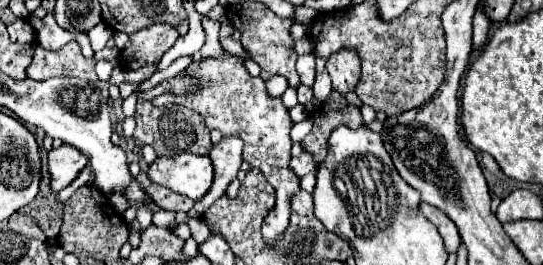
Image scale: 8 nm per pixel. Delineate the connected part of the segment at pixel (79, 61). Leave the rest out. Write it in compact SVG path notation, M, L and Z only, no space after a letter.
M71 40L57 52L37 46L33 62L27 68L27 76L33 80L47 80L55 76L79 76L97 82L99 76L95 72L95 62L97 60L85 58L81 54L81 48L75 40Z

